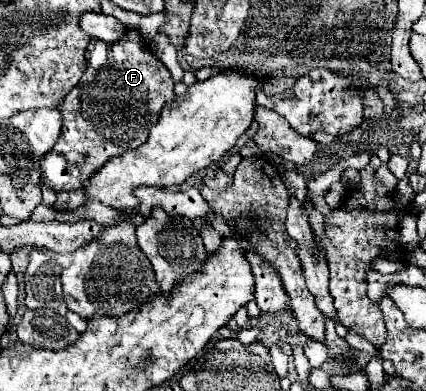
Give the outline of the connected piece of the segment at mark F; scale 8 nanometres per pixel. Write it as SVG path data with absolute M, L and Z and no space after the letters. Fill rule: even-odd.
M127 28L125 36L121 36L117 42L111 42L111 44L101 40L91 40L85 50L85 58L87 58L87 64L79 84L69 90L69 94L61 104L63 108L59 108L63 110L61 112L63 128L61 128L59 140L55 142L51 152L47 152L47 156L43 156L41 160L41 184L45 184L55 192L81 188L83 182L91 178L93 172L97 172L107 160L111 160L113 156L121 156L127 150L139 148L149 138L151 126L159 120L159 112L163 104L175 98L173 78L169 70L149 50L147 42L141 38L141 34L135 28Z

